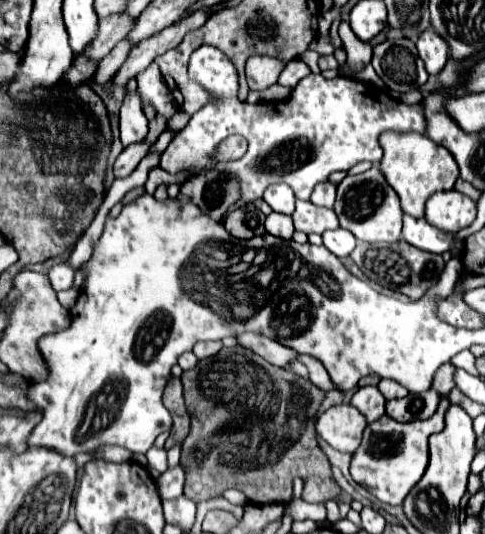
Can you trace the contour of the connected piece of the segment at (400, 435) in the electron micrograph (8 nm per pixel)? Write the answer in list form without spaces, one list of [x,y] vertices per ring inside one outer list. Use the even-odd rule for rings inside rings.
[[[442,398],[436,414],[430,416],[428,420],[412,420],[402,424],[384,414],[376,422],[368,424],[358,450],[352,454],[350,474],[354,482],[364,486],[380,502],[402,504],[428,466],[428,436],[444,428],[444,414],[448,406],[450,406],[448,398]]]

